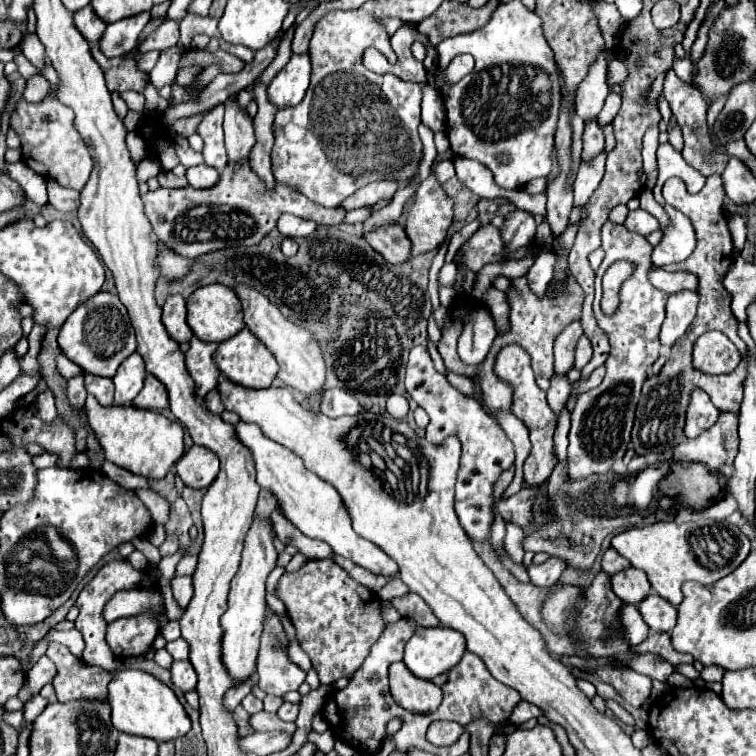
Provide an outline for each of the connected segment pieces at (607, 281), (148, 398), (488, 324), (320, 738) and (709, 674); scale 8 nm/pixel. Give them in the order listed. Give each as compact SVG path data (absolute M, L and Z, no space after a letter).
M615 262L603 276L603 300L601 310L611 316L619 308L619 290L621 284L633 274L635 264L633 262Z
M149 374L149 376L145 378L143 390L135 396L133 406L135 406L135 408L143 408L143 410L161 412L161 410L169 408L167 390L163 390L163 384L161 384L157 378L151 378L151 374Z
M487 306L475 310L475 318L463 328L463 334L459 338L459 356L465 364L481 364L487 356L493 340L497 336L495 324L491 322Z
M329 728L326 732L319 734L311 730L308 734L308 742L316 744L316 746L324 753L327 754L334 749L336 741L335 733Z
M707 666L707 668L701 670L701 678L703 678L705 682L721 682L723 672L725 672L725 670L719 668L719 666Z

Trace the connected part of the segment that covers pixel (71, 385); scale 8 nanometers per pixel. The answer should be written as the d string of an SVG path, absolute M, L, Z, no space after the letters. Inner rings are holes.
M75 376L67 382L67 398L69 398L71 404L77 404L77 406L85 404L87 390L85 390L85 384L83 384L83 376Z

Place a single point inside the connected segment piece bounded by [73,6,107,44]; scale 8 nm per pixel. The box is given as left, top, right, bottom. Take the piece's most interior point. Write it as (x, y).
(86, 20)

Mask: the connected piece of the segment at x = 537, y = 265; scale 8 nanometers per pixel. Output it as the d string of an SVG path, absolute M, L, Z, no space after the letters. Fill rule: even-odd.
M541 251L527 273L529 287L538 298L544 297L547 286L553 278L555 261L553 252Z

